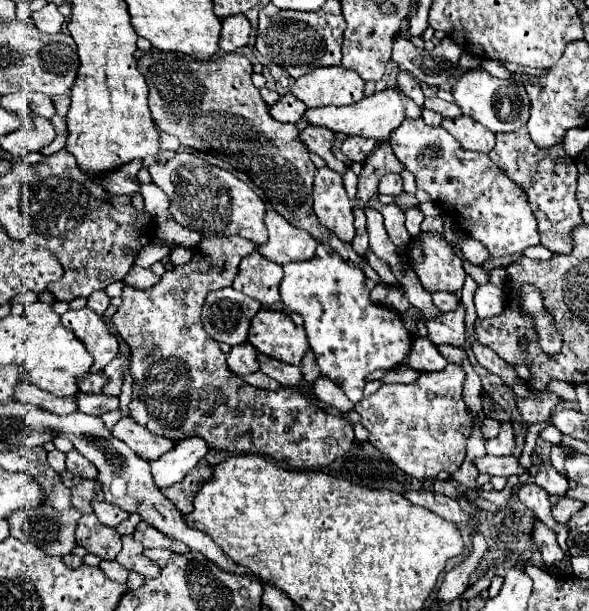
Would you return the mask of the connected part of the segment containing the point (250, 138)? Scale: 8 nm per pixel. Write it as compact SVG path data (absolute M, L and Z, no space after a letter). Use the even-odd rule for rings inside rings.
M155 50L155 52L143 54L137 60L137 68L147 80L151 114L153 114L153 120L161 132L167 132L167 134L179 138L179 142L187 148L209 154L211 156L211 158L207 158L209 164L215 164L219 168L225 168L227 172L233 172L233 176L237 176L243 182L253 182L257 188L261 188L265 192L273 210L277 210L281 216L285 216L293 226L305 228L307 232L311 232L317 242L325 242L325 244L333 246L347 264L361 266L361 262L367 262L367 260L361 260L361 256L353 250L353 246L349 242L343 242L337 236L333 236L333 232L329 232L329 228L325 228L317 220L317 216L313 212L315 166L309 160L309 150L305 148L305 144L301 144L299 130L295 124L285 124L285 122L273 120L273 116L269 116L269 104L261 98L261 92L251 82L253 64L249 62L247 56L225 54L219 60L199 62L199 60L183 58L181 54L175 54L175 52Z

